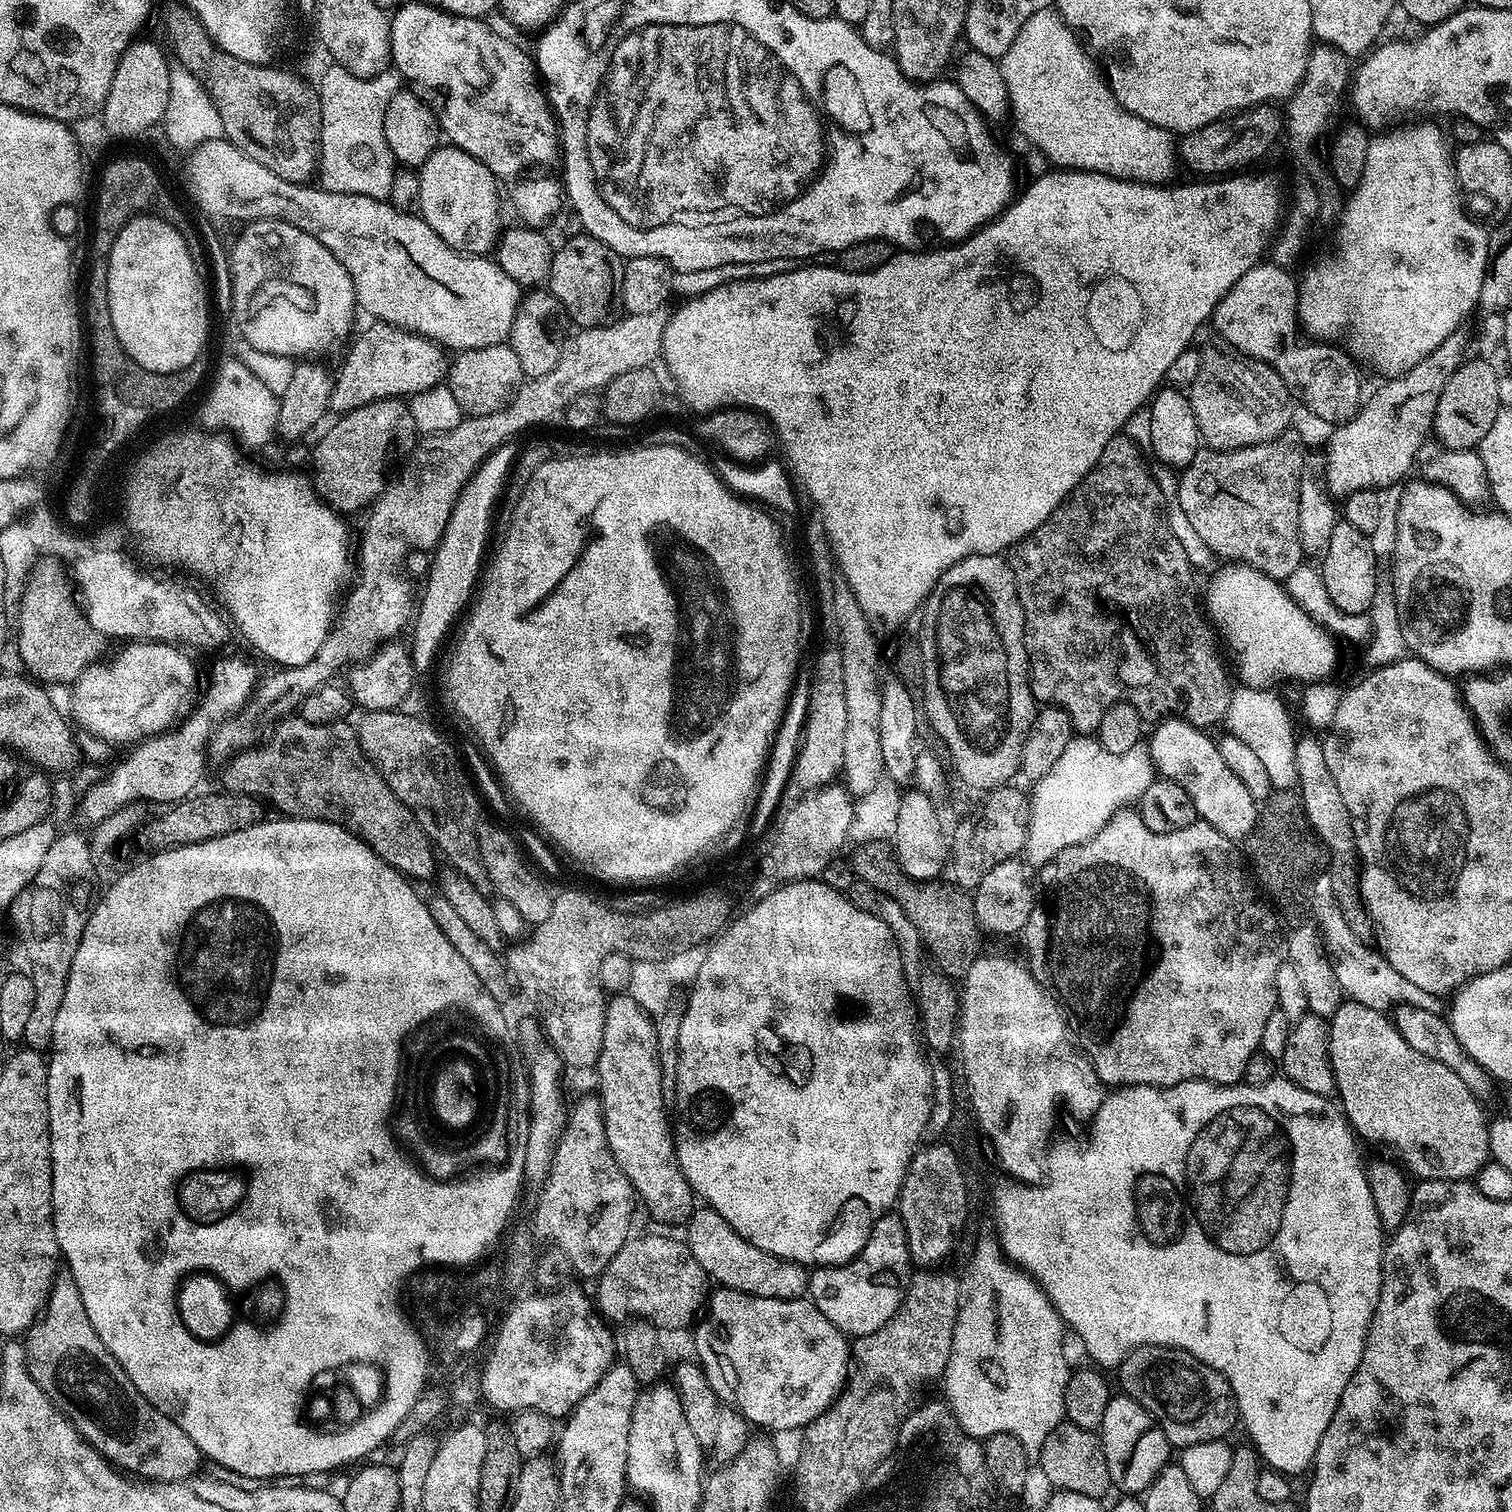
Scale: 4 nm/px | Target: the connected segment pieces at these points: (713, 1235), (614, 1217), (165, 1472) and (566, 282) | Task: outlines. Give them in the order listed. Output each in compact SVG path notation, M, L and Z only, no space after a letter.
M707 1206L693 1207L692 1213L687 1216L688 1237L686 1243L698 1266L702 1266L705 1277L712 1276L717 1285L733 1288L758 1298L778 1298L779 1300L798 1300L808 1291L809 1269L792 1260L783 1260L774 1254L766 1254L766 1250L758 1250L746 1238L742 1238L718 1214Z
M599 1095L584 1096L577 1102L572 1117L567 1117L563 1135L556 1144L554 1162L550 1166L550 1174L542 1181L540 1197L536 1200L536 1217L532 1224L536 1227L537 1241L549 1240L551 1247L557 1252L566 1254L571 1271L577 1277L599 1277L602 1270L618 1254L620 1247L630 1238L628 1232L632 1228L632 1200L634 1193L632 1183L622 1174L618 1162L614 1162L614 1154L610 1154L610 1146L606 1142L606 1126L600 1105Z
M67 1270L57 1271L48 1291L48 1302L36 1318L35 1324L26 1333L28 1349L28 1369L42 1386L44 1393L52 1400L52 1405L80 1431L81 1436L121 1473L144 1482L183 1482L195 1477L202 1463L198 1446L190 1442L190 1434L182 1430L166 1414L159 1412L126 1378L126 1370L118 1366L114 1354L102 1346L102 1338L90 1326L86 1315L86 1306L82 1306L82 1294L78 1291L78 1282Z
M587 234L572 236L552 254L547 287L577 329L601 328L612 323L622 312L622 274L624 260L610 246Z

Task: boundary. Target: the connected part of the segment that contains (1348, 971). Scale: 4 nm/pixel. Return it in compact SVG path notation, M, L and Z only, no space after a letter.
M1321 873L1312 884L1311 917L1319 923L1320 932L1325 944L1326 954L1333 966L1334 974L1343 993L1360 1005L1371 1009L1387 1011L1395 1004L1410 1004L1421 1006L1424 1010L1439 1011L1439 997L1430 991L1419 989L1414 982L1386 962L1384 955L1373 945L1368 946L1352 928L1346 916L1346 910L1341 906L1334 894L1332 877L1329 873Z

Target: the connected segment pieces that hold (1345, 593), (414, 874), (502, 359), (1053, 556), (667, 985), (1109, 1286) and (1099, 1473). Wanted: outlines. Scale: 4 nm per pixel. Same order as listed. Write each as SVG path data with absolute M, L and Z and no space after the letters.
M1338 522L1330 533L1328 544L1324 547L1322 553L1324 561L1319 561L1318 564L1320 577L1326 586L1326 594L1330 598L1330 602L1334 602L1334 606L1338 606L1340 612L1363 616L1369 611L1372 599L1375 596L1378 587L1378 581L1376 581L1376 552L1372 549L1372 544L1368 540L1371 540L1369 533L1354 530L1354 526Z
M298 714L289 715L287 718L281 719L280 724L272 732L272 737L259 746L243 749L235 757L236 764L228 764L224 768L224 784L222 784L223 791L234 792L242 796L250 796L259 798L261 801L269 800L274 807L277 808L277 813L283 814L288 818L295 818L297 820L325 820L331 824L342 826L348 832L353 832L355 836L362 842L366 842L374 850L374 854L378 854L378 858L382 858L382 862L386 862L395 872L401 872L409 881L417 882L416 880L428 880L436 872L436 856L438 860L438 852L427 834L422 830L422 826L418 822L418 818L414 818L414 814L401 802L398 794L394 794L394 790L390 790L390 786L386 786L386 778L382 778L382 774L378 774L378 770L370 762L370 758L366 758L366 754L360 745L360 739L356 733L355 727L347 719L341 718L335 720L333 724L315 724L314 722L306 722Z
M495 344L481 348L466 348L455 353L454 359L447 367L446 386L454 394L458 406L465 417L494 414L511 404L520 387L526 383L522 366L509 344Z
M1127 435L1115 436L1106 446L1106 450L1102 450L1102 458L1098 458L1092 471L1087 472L1082 482L1078 482L1076 489L1056 507L1054 514L1050 514L1050 518L1046 518L1046 522L1042 522L1038 530L1013 544L1006 556L1014 574L1018 602L1024 611L1024 648L1028 651L1028 684L1032 687L1032 699L1041 705L1052 705L1063 710L1072 721L1073 729L1080 734L1095 733L1102 722L1102 714L1106 714L1110 706L1121 702L1134 706L1134 710L1138 710L1140 719L1144 722L1156 722L1169 714L1175 714L1195 728L1208 730L1211 729L1211 724L1227 717L1234 691L1234 684L1228 681L1228 672L1224 669L1223 658L1220 657L1221 645L1202 611L1201 597L1200 600L1196 597L1192 563L1190 558L1186 558L1186 550L1182 550L1178 538L1174 538L1170 530L1162 504L1160 508L1160 488L1148 474L1140 452L1141 449L1129 440Z
M701 946L699 948L691 948L690 950L682 950L682 954L674 954L674 958L666 958L662 962L642 962L641 960L636 960L633 963L632 969L630 970L630 986L627 990L627 995L634 998L634 1002L638 1002L638 1006L642 1006L642 1010L647 1016L652 1017L652 1025L656 1028L656 1049L660 1055L660 1069L662 1070L662 1106L664 1109L672 1110L676 1107L676 1087L678 1086L678 1030L680 1029L680 1023L684 1017L684 1009L686 1007L685 1001L682 999L682 992L680 996L679 984L684 984L684 986L690 986L698 978L698 970L702 970L702 962L706 962L706 954L708 953L708 948Z
M1273 1078L1262 1086L1250 1086L1243 1082L1217 1086L1205 1080L1187 1080L1186 1082L1178 1082L1169 1088L1150 1088L1145 1084L1131 1084L1117 1087L1105 1095L1104 1100L1100 1103L1099 1110L1096 1111L1096 1116L1092 1119L1090 1131L1086 1136L1086 1143L1088 1148L1082 1156L1077 1154L1067 1155L1055 1163L1056 1173L1049 1184L1020 1187L1000 1186L995 1189L996 1216L1000 1219L1001 1224L998 1239L1005 1255L1013 1263L1023 1266L1029 1275L1035 1276L1040 1283L1040 1288L1043 1289L1044 1293L1050 1298L1050 1302L1056 1307L1060 1319L1064 1321L1069 1329L1076 1331L1079 1337L1086 1342L1087 1359L1093 1365L1104 1370L1109 1370L1108 1368L1112 1368L1112 1370L1119 1369L1120 1364L1132 1352L1132 1349L1140 1348L1144 1344L1165 1344L1171 1348L1181 1348L1190 1354L1194 1354L1194 1358L1198 1358L1198 1362L1206 1362L1206 1366L1218 1370L1218 1374L1222 1374L1226 1378L1226 1382L1230 1382L1232 1393L1236 1399L1238 1416L1242 1421L1242 1428L1244 1424L1249 1438L1253 1440L1249 1441L1259 1452L1261 1461L1271 1471L1279 1472L1289 1478L1295 1478L1299 1472L1307 1473L1315 1461L1318 1442L1322 1442L1322 1434L1326 1434L1326 1426L1330 1426L1330 1422L1334 1418L1334 1410L1338 1410L1342 1390L1346 1390L1350 1378L1358 1370L1358 1366L1362 1362L1362 1354L1368 1341L1368 1328L1372 1325L1372 1319L1376 1313L1378 1298L1382 1290L1382 1278L1384 1277L1386 1229L1380 1223L1380 1215L1374 1206L1374 1198L1368 1185L1366 1164L1360 1161L1359 1146L1361 1147L1361 1145L1358 1143L1356 1133L1352 1131L1352 1125L1344 1117L1343 1111L1338 1110L1337 1105L1329 1097L1310 1094L1310 1090L1302 1090L1302 1086L1291 1084L1287 1078Z
M1065 1422L1050 1430L1050 1438L1046 1438L1040 1451L1039 1463L1040 1470L1044 1472L1044 1480L1053 1489L1086 1494L1095 1500L1100 1500L1108 1491L1113 1491L1114 1485L1106 1466L1106 1454L1100 1437L1096 1432L1082 1430L1082 1426Z

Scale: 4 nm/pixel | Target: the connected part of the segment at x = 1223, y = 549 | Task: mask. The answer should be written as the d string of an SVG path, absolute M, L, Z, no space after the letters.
M1295 430L1284 432L1270 442L1225 452L1205 447L1179 473L1180 485L1176 488L1174 500L1180 505L1182 514L1190 518L1190 526L1194 526L1198 538L1202 538L1217 557L1225 556L1228 562L1247 566L1274 581L1284 582L1306 560L1298 538L1298 486L1300 473L1305 467L1304 448Z

